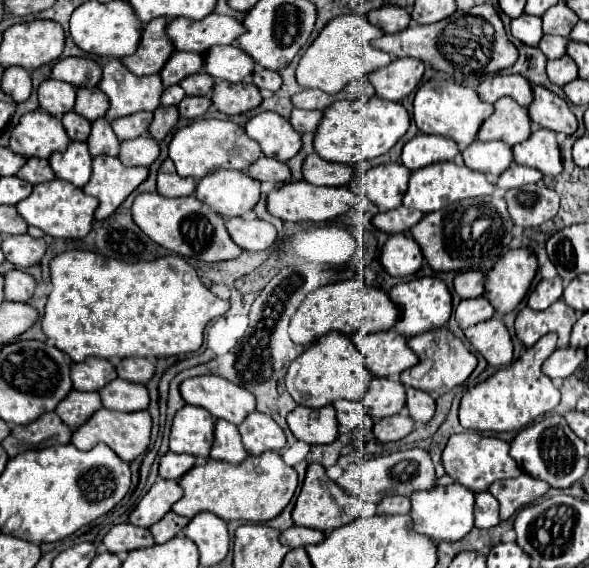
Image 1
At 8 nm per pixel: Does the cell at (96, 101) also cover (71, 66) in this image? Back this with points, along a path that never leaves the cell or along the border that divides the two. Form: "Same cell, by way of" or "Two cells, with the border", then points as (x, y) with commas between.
Two cells, with the border (77, 88), (92, 88), (98, 86)

